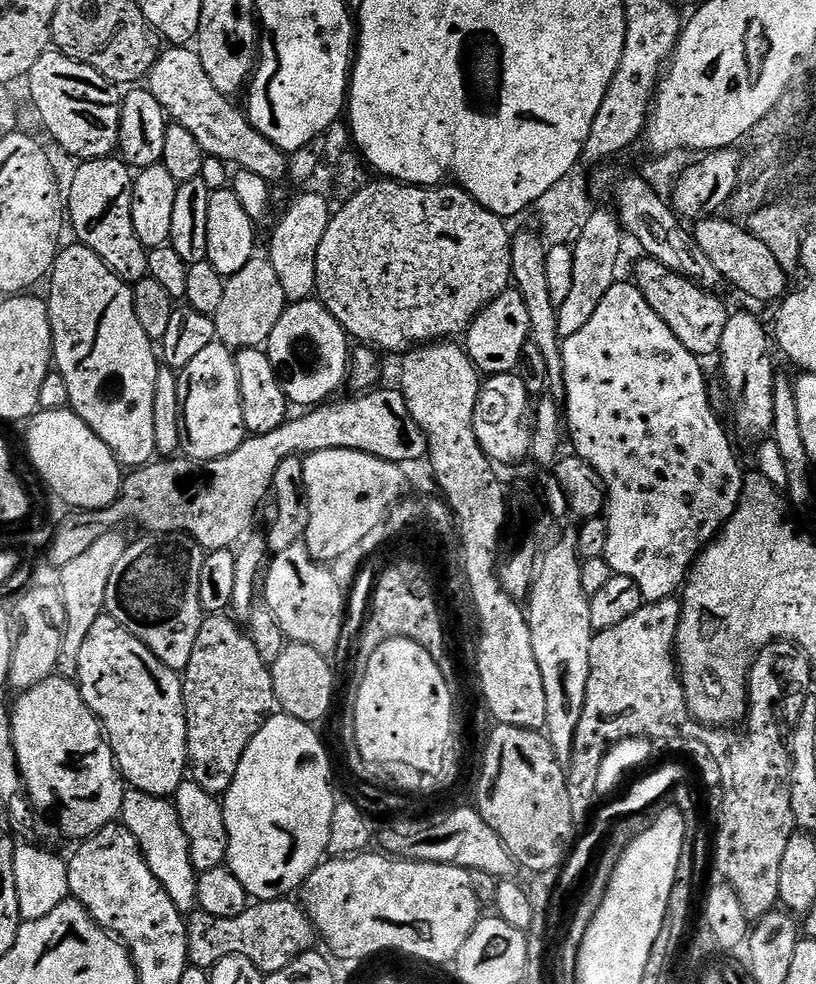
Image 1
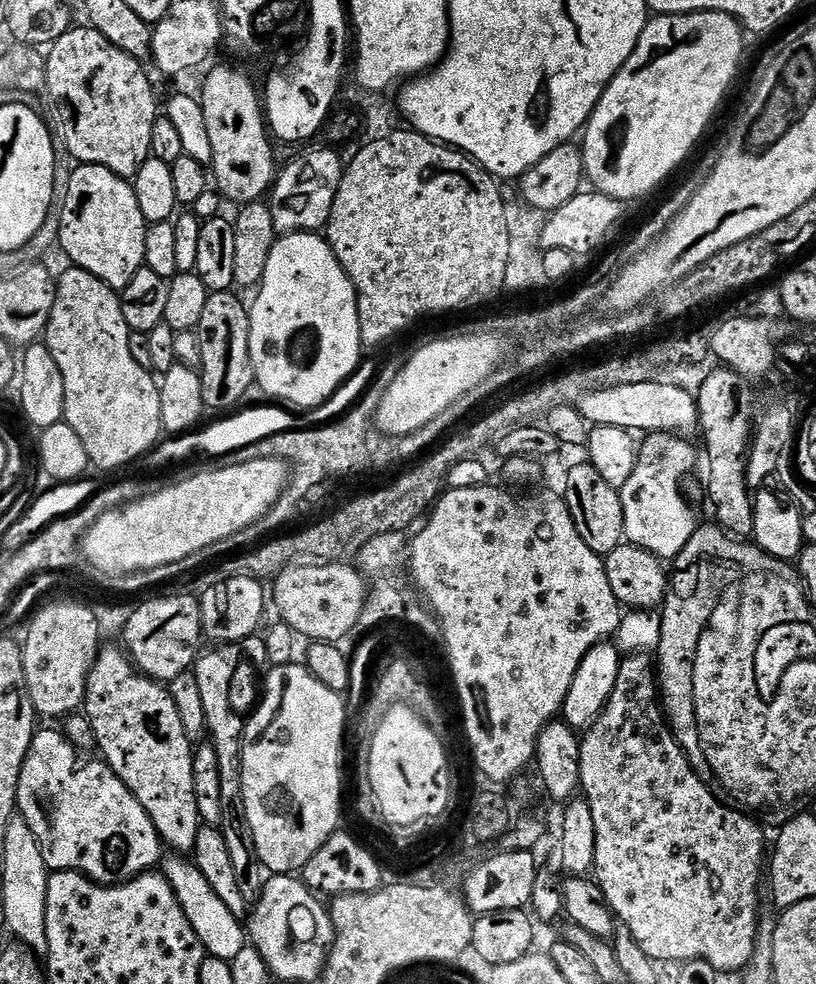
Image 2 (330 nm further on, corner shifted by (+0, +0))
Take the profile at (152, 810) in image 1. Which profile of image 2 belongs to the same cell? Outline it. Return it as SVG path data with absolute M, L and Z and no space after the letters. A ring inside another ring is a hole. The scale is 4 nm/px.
M172 854L169 857L169 860L167 857L163 861L162 874L170 882L186 918L190 918L190 926L194 926L194 934L198 934L205 953L209 957L229 962L238 958L238 954L246 946L246 928L241 917L235 916L226 907L226 902L222 902L222 898L218 898L218 894L214 894L210 882L206 882L206 878L202 878L202 870L198 870L191 859L180 854Z

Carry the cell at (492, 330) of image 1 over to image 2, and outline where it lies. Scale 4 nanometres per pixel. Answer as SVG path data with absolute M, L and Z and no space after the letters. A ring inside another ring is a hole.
M669 382L619 384L610 390L587 392L577 400L576 407L591 425L618 426L631 432L651 434L671 432L692 436L700 426L697 397L684 388Z

